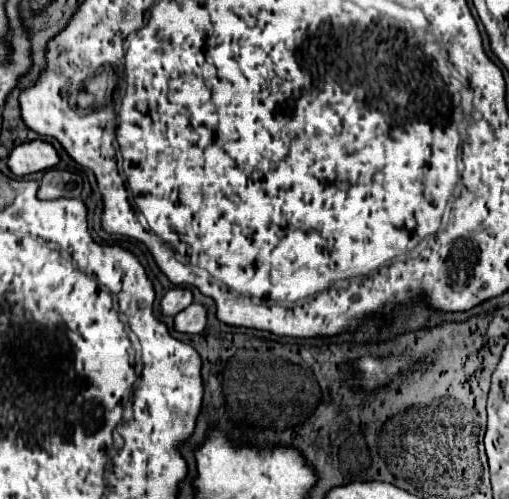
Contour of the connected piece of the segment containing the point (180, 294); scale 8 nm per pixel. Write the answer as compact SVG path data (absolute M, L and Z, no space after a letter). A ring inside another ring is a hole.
M171 288L161 300L161 310L167 316L175 316L191 302L193 302L193 294L189 288Z

